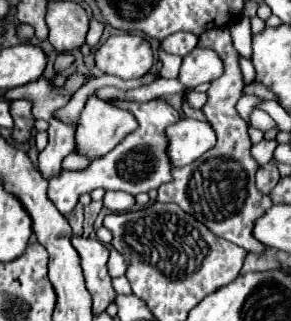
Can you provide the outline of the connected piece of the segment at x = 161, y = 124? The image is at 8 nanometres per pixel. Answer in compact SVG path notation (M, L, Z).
M153 99L147 103L121 101L119 105L135 115L135 119L139 121L139 129L129 133L112 151L95 159L85 171L63 170L61 175L48 180L47 197L63 215L69 215L73 211L79 195L89 193L97 187L137 195L137 193L147 193L149 189L157 189L159 185L171 179L171 163L165 153L167 149L165 129L179 121L179 113L167 101L161 99Z

